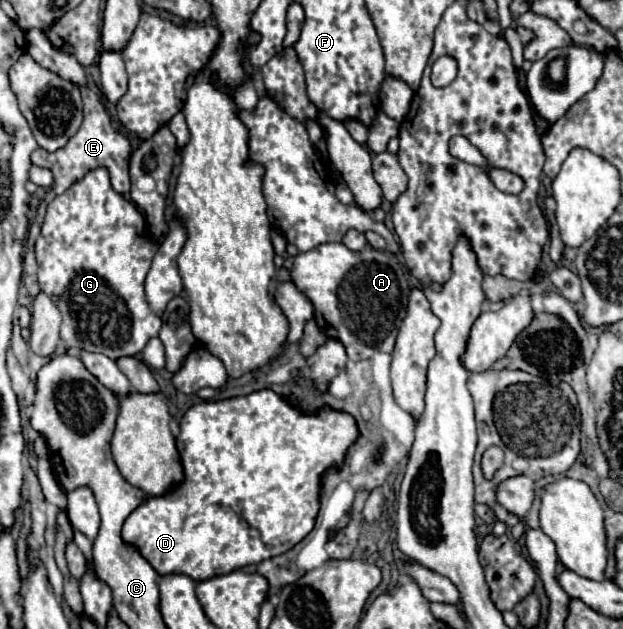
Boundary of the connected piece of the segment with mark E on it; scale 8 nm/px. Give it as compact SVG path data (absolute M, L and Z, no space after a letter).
M81 88L81 96L83 96L83 124L79 128L79 132L59 150L55 152L47 152L43 148L37 148L33 154L31 154L31 162L37 164L37 166L43 166L43 168L49 168L55 176L55 184L53 188L45 194L45 198L41 200L39 204L39 210L37 210L37 218L35 222L29 226L29 236L27 236L27 254L25 254L25 268L23 268L23 284L25 288L29 290L31 296L37 296L39 294L39 284L37 284L37 262L35 262L35 240L39 238L39 232L41 232L41 222L43 222L43 216L45 216L45 208L47 204L63 194L71 184L75 184L77 180L81 180L87 172L95 170L95 168L107 168L109 172L109 178L111 178L111 186L115 192L119 194L127 194L129 192L129 156L131 156L131 142L125 134L117 132L111 124L111 116L107 114L107 108L105 104L101 102L99 94L95 94L91 88Z

